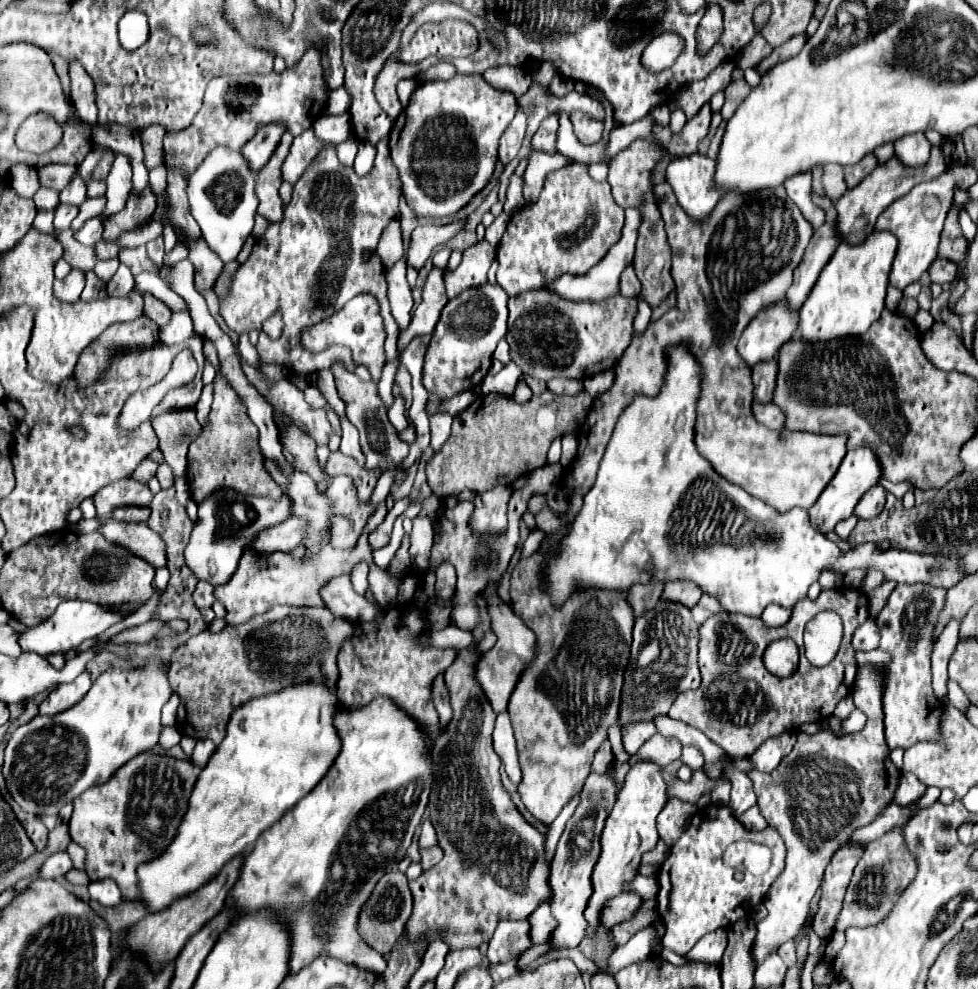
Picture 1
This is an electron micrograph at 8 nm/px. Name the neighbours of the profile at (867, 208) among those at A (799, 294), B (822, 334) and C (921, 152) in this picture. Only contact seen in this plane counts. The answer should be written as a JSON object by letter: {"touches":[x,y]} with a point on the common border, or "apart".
{"A":{"touches":[835,235]},"B":{"touches":[856,244]},"C":{"touches":[913,166]}}

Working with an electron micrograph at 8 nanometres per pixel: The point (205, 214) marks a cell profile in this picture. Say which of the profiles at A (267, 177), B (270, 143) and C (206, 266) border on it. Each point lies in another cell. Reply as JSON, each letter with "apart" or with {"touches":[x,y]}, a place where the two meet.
{"A":{"touches":[255,193]},"B":{"touches":[247,163]},"C":{"touches":[213,250]}}

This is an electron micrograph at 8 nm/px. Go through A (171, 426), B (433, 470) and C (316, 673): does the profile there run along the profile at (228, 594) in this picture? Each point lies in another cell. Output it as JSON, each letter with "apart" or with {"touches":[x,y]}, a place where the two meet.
{"A":"apart","B":"apart","C":{"touches":[247,620]}}

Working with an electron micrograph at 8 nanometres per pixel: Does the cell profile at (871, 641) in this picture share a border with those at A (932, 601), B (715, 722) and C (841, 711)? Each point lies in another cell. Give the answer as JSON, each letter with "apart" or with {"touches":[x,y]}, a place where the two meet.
{"A":{"touches":[878,632]},"B":{"touches":[852,635]},"C":"apart"}

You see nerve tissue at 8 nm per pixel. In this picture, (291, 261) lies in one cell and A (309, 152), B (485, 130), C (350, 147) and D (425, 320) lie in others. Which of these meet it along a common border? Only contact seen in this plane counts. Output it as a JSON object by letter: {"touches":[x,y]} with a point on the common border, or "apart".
{"A":{"touches":[301,174]},"B":{"touches":[394,164]},"C":{"touches":[342,163]},"D":{"touches":[397,340]}}

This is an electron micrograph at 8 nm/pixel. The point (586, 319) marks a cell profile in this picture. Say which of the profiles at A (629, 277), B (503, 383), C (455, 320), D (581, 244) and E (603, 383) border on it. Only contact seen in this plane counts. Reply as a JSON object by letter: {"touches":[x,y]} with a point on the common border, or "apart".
{"A":{"touches":[628,295]},"B":{"touches":[517,365]},"C":{"touches":[507,328]},"D":{"touches":[526,290]},"E":{"touches":[598,371]}}

